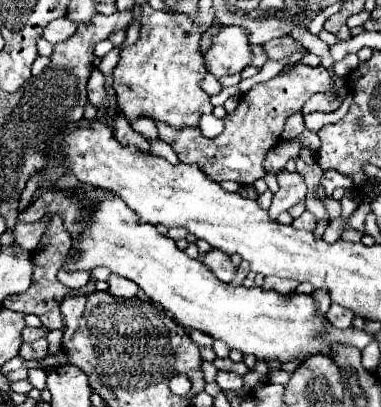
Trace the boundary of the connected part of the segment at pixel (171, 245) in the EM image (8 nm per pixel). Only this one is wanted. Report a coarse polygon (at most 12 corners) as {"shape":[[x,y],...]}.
{"shape":[[120,197],[82,257],[244,357],[324,353],[312,295],[218,281]]}

